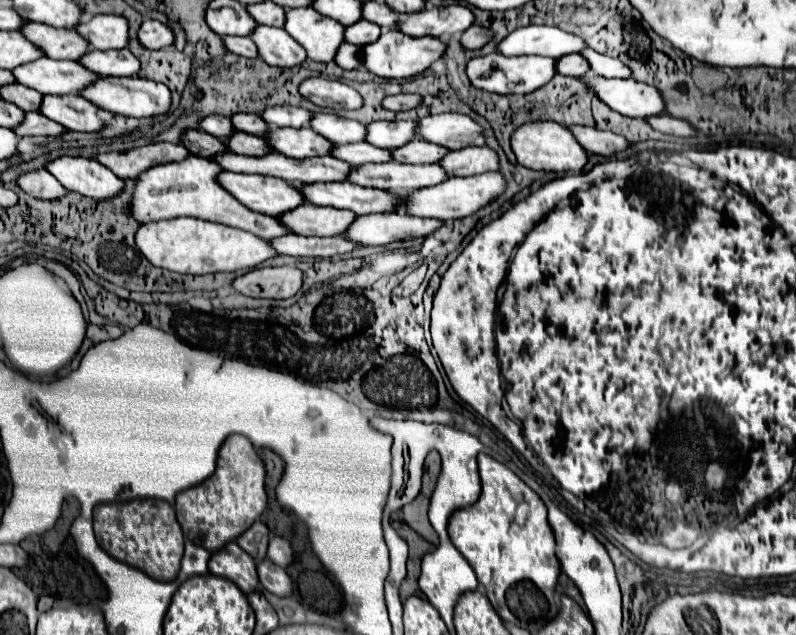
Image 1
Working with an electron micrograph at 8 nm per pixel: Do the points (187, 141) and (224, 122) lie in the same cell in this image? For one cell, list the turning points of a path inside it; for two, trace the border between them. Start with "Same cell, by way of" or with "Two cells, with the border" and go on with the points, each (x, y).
Two cells, with the border (200, 129), (204, 130), (206, 133), (209, 133), (211, 136), (218, 137), (218, 139), (221, 139), (223, 142), (226, 143)

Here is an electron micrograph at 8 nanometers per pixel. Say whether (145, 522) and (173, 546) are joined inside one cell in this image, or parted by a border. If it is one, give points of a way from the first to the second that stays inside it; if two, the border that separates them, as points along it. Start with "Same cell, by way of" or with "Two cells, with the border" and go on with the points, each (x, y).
Same cell, by way of (152, 542), (161, 546)

